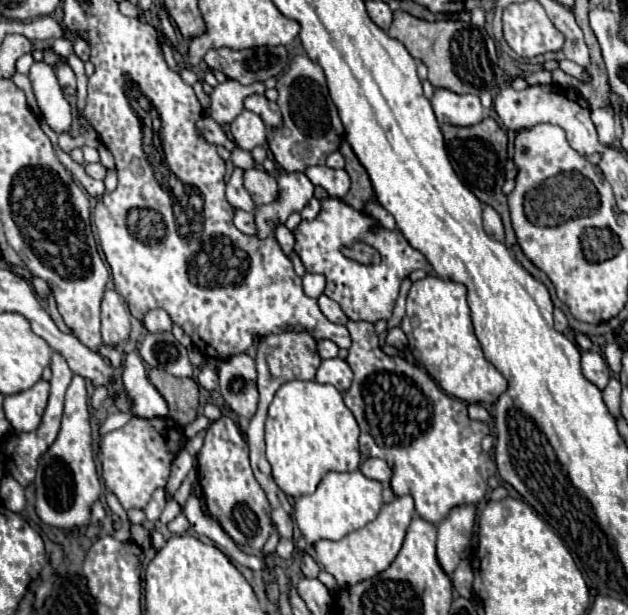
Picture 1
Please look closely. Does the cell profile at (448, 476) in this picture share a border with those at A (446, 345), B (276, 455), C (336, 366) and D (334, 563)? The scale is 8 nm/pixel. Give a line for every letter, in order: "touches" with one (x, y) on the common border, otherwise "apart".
A: touches (437, 383)
B: touches (355, 421)
C: touches (352, 375)
D: touches (411, 497)

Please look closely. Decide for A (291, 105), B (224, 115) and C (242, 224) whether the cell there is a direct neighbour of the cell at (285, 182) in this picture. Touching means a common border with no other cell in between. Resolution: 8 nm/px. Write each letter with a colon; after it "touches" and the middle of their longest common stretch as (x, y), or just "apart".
A: touches (292, 171)
B: apart
C: touches (253, 223)

